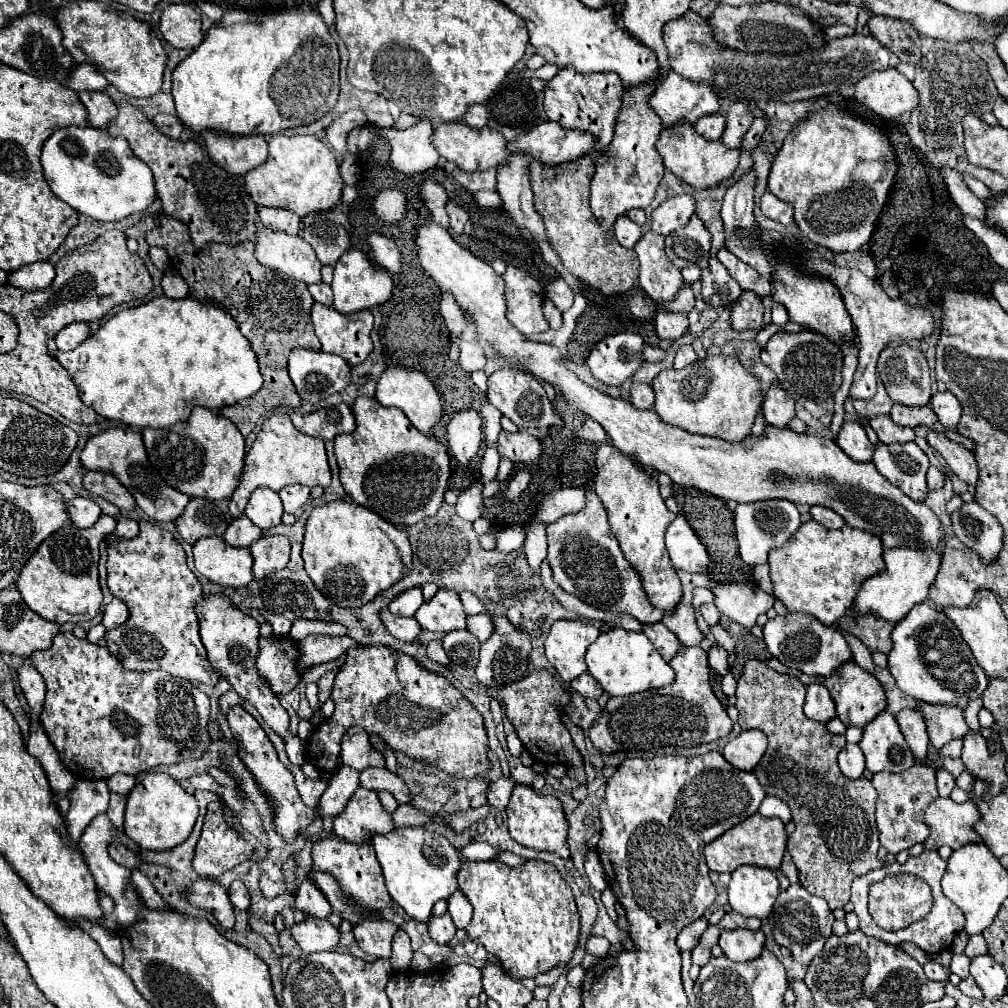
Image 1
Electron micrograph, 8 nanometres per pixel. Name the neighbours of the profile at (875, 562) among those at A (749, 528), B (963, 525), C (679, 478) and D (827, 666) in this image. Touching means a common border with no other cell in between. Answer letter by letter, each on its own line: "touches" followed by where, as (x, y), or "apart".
A: touches (783, 544)
B: apart
C: touches (868, 531)
D: touches (814, 616)

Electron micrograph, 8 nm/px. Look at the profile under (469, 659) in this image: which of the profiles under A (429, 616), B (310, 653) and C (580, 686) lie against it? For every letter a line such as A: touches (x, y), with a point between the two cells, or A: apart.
A: touches (455, 629)
B: apart
C: apart

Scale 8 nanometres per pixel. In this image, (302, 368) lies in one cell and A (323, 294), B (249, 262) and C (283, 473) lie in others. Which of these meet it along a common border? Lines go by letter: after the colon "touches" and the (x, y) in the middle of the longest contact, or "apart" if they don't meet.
A: apart
B: touches (288, 369)
C: apart

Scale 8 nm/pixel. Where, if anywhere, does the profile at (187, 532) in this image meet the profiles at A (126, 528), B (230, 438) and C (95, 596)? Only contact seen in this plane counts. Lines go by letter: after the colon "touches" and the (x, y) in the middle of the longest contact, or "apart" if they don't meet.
A: apart
B: touches (203, 497)
C: apart

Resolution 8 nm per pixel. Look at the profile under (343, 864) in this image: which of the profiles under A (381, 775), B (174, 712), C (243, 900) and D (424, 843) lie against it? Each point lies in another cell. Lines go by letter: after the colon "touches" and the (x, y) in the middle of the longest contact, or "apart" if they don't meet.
A: apart
B: apart
C: apart
D: touches (381, 871)

